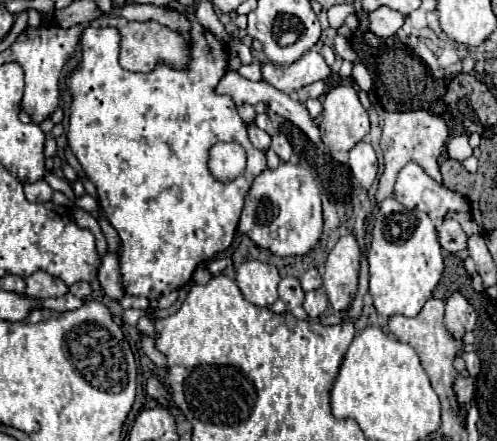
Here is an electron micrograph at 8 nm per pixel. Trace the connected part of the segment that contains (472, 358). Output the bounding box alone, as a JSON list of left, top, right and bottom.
[461,352,481,377]

